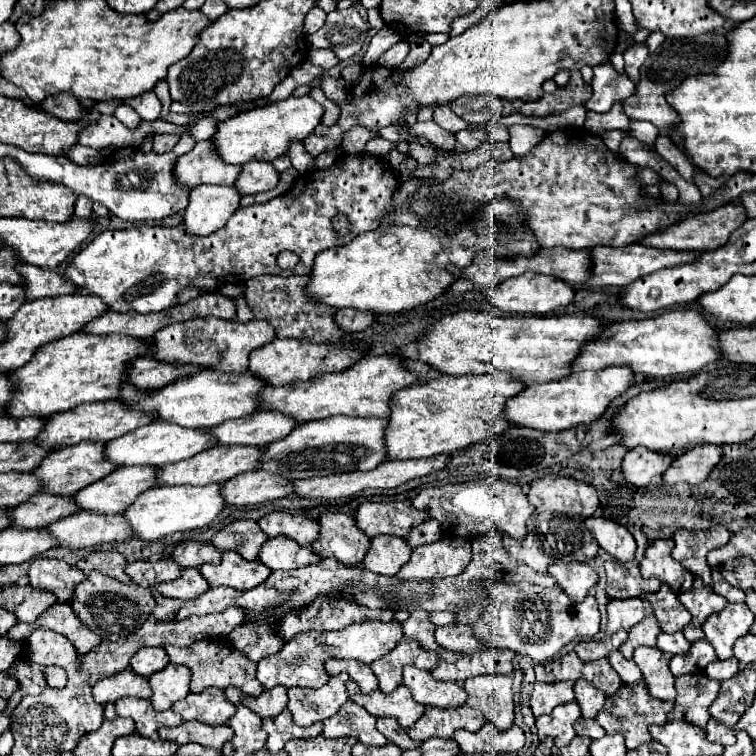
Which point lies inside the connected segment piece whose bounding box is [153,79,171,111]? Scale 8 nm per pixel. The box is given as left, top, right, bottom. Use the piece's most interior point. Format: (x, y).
(162, 90)

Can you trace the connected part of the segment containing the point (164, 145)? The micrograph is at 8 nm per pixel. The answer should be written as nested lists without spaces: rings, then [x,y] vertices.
[[[167,133],[155,135],[155,137],[153,137],[153,151],[155,151],[155,153],[171,151],[171,149],[177,145],[177,141],[179,141],[177,135],[167,135]]]

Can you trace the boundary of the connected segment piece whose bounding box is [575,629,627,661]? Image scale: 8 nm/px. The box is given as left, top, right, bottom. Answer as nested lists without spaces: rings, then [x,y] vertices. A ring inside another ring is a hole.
[[[621,629],[611,637],[603,637],[601,641],[581,641],[575,647],[575,651],[583,661],[597,661],[597,659],[605,659],[611,651],[619,649],[625,641],[627,641],[627,631]]]

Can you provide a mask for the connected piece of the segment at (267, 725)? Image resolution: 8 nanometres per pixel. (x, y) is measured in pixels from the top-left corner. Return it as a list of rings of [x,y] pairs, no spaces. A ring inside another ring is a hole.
[[[285,709],[283,713],[279,713],[277,717],[271,719],[263,719],[263,731],[267,733],[267,749],[277,753],[283,749],[283,745],[289,739],[311,739],[321,735],[323,725],[321,723],[313,723],[311,727],[299,727],[293,723],[291,713]]]

